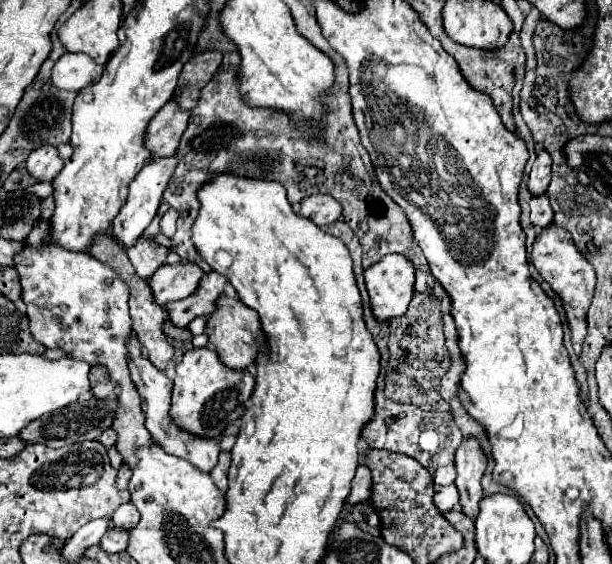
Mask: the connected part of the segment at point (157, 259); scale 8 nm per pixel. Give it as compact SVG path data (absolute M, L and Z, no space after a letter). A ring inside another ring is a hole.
M141 237L141 241L137 241L137 245L127 251L127 255L131 259L137 275L141 279L149 279L161 265L165 265L167 249L157 245L153 239Z

